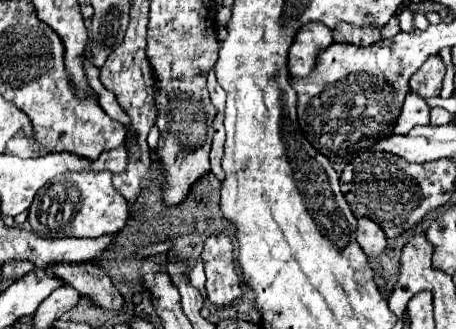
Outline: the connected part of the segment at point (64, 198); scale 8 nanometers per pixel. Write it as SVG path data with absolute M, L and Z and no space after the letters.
M66 173L40 187L30 205L28 223L40 237L100 237L118 233L128 217L130 207L112 185L112 173Z

